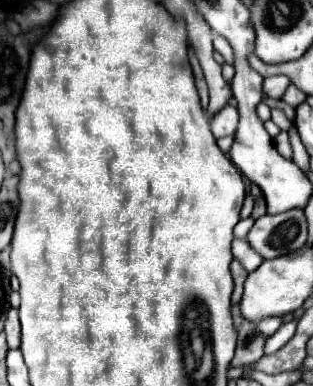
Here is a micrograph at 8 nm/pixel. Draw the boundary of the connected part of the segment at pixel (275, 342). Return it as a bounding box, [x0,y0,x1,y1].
[264,319,296,353]

